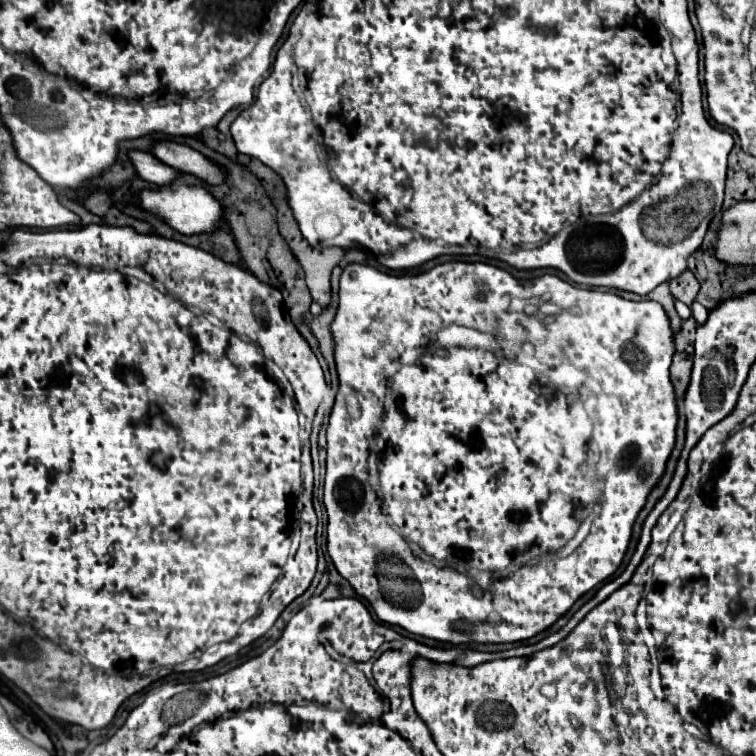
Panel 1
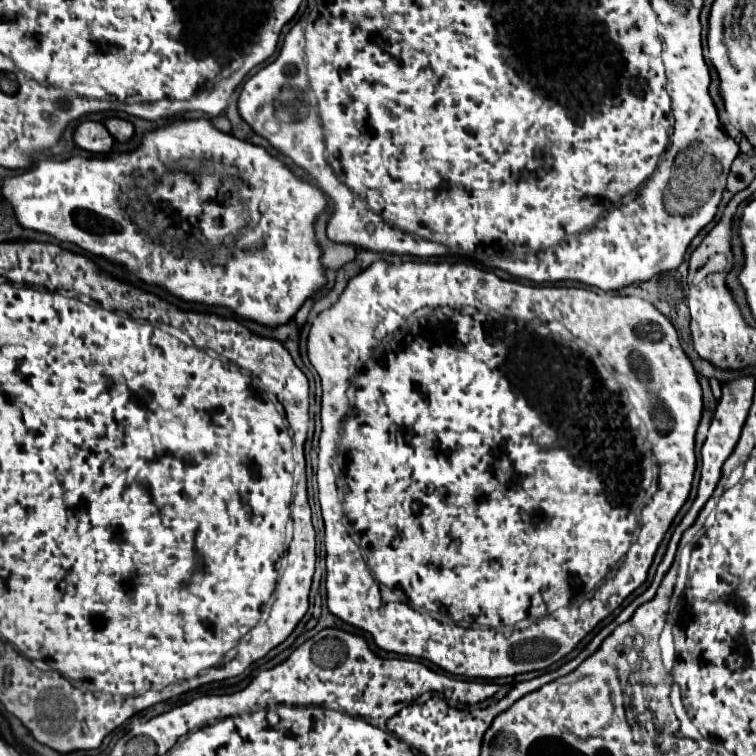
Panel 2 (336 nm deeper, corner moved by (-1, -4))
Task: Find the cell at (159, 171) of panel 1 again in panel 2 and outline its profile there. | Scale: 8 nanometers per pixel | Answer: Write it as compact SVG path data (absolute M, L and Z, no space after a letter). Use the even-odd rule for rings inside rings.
M82 122L74 132L74 142L92 154L108 154L114 148L114 138L102 122Z

